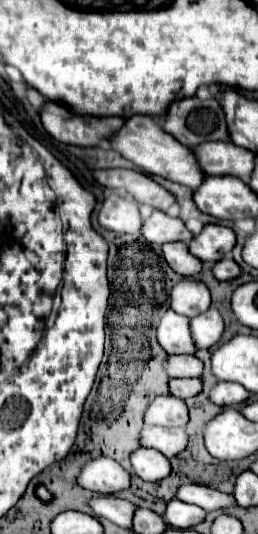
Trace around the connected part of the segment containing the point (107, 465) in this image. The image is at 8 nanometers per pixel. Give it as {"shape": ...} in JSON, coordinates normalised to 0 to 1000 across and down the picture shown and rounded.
{"shape":[[[368,854],[322,869],[298,906],[376,925],[438,925],[500,910],[500,884],[477,880],[438,858]]]}

